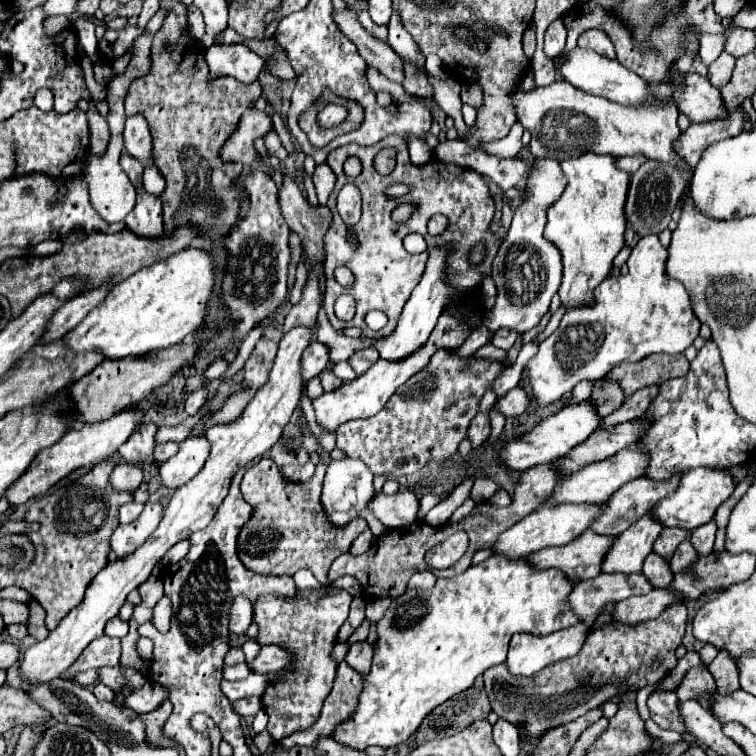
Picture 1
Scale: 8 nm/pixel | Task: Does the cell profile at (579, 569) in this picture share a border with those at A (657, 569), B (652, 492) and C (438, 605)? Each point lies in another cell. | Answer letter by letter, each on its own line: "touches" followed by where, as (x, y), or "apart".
A: apart
B: touches (601, 533)
C: touches (551, 567)

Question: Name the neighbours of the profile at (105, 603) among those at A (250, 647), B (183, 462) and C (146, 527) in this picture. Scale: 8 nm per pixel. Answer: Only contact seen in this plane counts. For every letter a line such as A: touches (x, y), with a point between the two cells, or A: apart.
A: apart
B: touches (202, 465)
C: touches (150, 533)

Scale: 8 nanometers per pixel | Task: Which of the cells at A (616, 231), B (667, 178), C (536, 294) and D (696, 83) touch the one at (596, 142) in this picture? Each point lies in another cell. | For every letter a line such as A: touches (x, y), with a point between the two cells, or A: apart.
A: touches (588, 152)
B: touches (668, 164)
C: touches (549, 158)
D: touches (677, 106)

